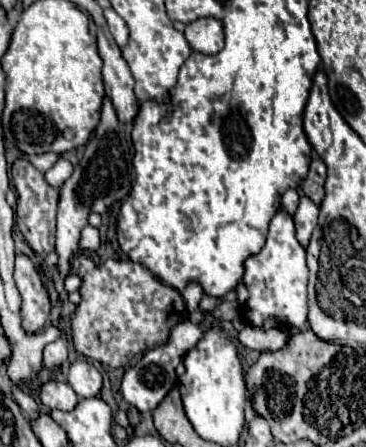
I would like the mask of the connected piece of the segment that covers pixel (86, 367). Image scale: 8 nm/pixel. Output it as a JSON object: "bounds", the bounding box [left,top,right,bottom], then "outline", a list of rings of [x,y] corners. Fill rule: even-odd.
{"bounds":[69,361,101,397],"outline":[[[75,361],[69,367],[69,385],[79,397],[95,397],[101,391],[101,373],[87,361]]]}

